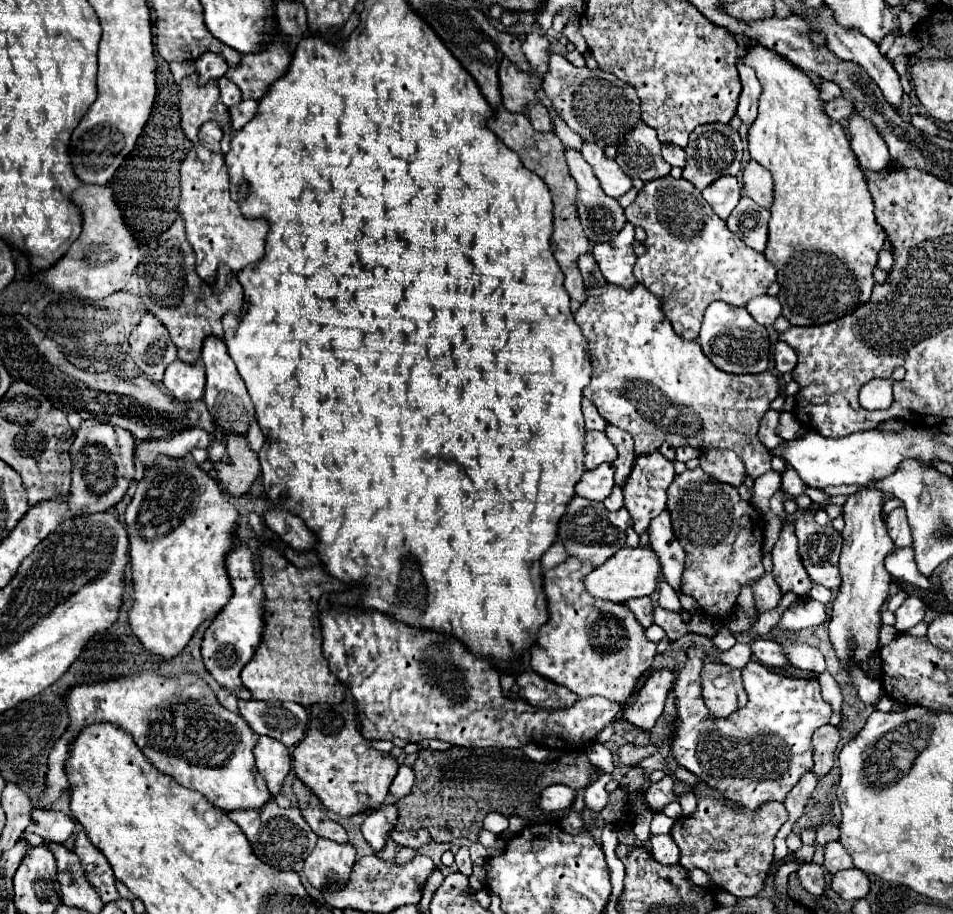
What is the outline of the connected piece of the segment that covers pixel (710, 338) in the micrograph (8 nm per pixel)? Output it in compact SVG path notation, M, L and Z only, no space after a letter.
M714 301L704 311L698 343L702 345L704 355L726 373L764 373L770 363L768 331L758 325L746 309L732 307L724 301Z

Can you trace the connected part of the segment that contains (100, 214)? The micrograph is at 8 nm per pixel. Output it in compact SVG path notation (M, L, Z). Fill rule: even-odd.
M80 185L72 193L72 203L80 209L82 215L82 235L72 243L68 253L48 271L38 271L36 281L44 283L48 289L58 293L72 293L86 299L104 299L120 289L124 289L140 261L138 241L124 223L124 217L112 197L110 187L98 185ZM90 249L98 255L90 257Z

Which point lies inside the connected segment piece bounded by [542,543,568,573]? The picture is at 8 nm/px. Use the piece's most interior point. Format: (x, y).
(555, 555)

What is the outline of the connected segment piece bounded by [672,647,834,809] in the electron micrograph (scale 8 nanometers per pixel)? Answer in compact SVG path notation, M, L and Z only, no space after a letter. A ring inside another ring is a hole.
M688 649L688 663L676 681L678 725L672 755L684 769L706 781L724 797L756 809L766 801L784 801L800 775L812 769L810 737L814 729L826 725L834 709L822 699L817 679L794 679L750 661L742 669L748 705L728 719L712 719L700 691L702 649Z

